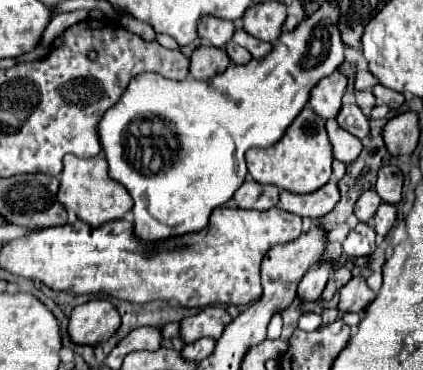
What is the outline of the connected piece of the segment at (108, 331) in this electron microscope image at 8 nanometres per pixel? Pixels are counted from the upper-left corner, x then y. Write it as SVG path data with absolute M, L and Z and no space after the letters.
M94 299L78 305L68 323L68 335L74 345L98 345L108 341L120 327L120 315L106 299Z

